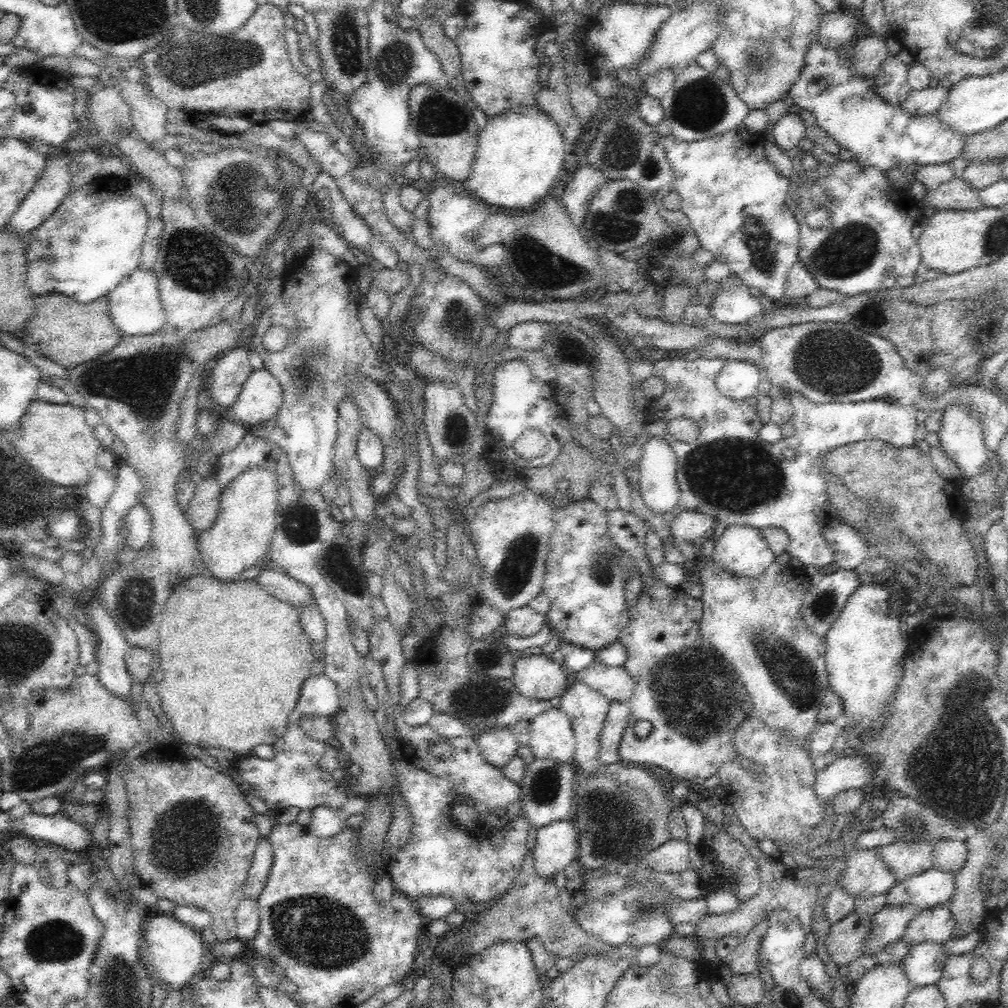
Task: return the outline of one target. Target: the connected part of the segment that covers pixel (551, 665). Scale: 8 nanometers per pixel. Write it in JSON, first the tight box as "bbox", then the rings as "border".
{"bbox":[510,653,569,701],"border":[[[539,653],[515,661],[510,680],[525,698],[557,701],[569,687],[566,678],[567,671],[562,665]]]}

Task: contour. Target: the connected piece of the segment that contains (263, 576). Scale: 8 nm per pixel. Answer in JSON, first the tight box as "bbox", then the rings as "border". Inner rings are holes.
{"bbox":[254,564,315,608],"border":[[[264,564],[254,580],[274,598],[292,606],[300,608],[312,602],[315,603],[309,586],[298,582],[285,572],[270,569]]]}

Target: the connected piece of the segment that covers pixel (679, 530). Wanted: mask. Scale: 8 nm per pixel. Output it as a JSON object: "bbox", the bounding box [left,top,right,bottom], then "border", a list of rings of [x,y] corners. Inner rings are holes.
{"bbox":[671,510,714,546],"border":[[[695,510],[681,512],[671,522],[672,544],[674,546],[680,542],[700,544],[706,534],[711,534],[712,522],[714,518],[703,512]]]}

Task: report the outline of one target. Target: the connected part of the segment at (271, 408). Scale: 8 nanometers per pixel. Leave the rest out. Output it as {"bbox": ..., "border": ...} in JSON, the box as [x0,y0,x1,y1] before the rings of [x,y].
{"bbox":[231,367,282,428],"border":[[[264,367],[254,369],[242,385],[237,401],[231,406],[231,418],[248,428],[265,424],[277,415],[282,397],[278,379]]]}

